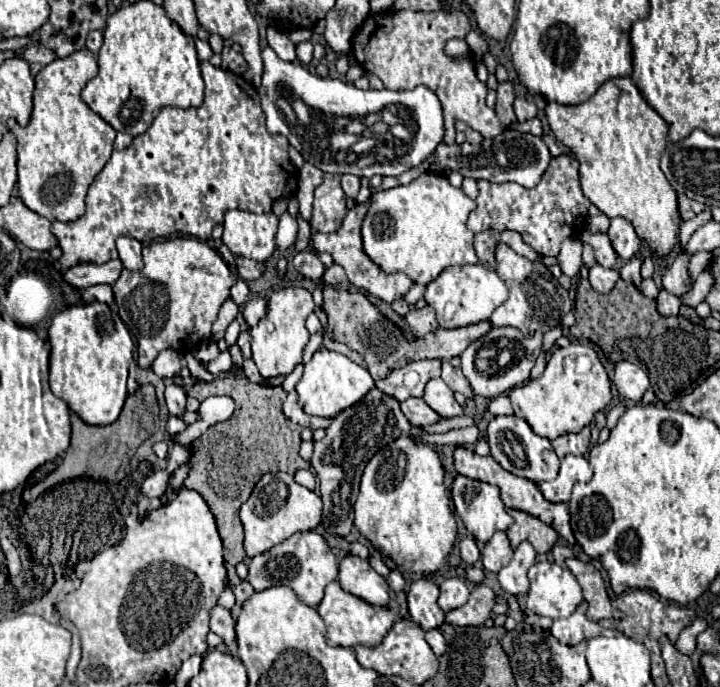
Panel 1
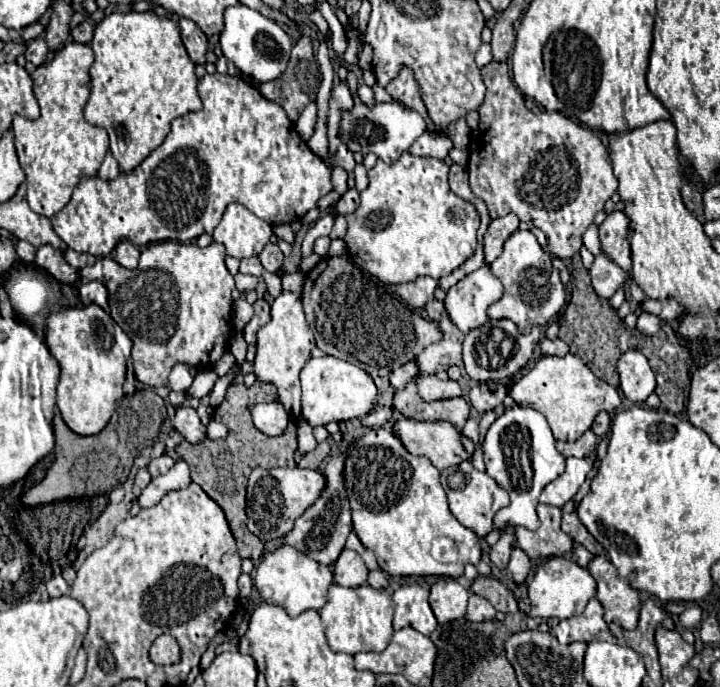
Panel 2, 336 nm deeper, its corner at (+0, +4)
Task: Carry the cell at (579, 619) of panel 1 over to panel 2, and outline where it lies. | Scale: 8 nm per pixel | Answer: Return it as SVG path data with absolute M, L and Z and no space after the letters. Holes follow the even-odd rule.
M592 598L586 606L586 610L574 618L562 620L556 628L554 634L560 644L572 644L572 642L594 642L594 640L610 640L612 634L602 618L604 608L602 604Z

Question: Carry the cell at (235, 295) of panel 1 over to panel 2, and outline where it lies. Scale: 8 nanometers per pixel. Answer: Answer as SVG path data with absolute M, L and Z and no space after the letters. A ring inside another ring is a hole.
M240 272L234 276L234 280L236 280L236 288L240 292L250 292L258 284L258 278L256 276L246 276L246 274L240 274Z

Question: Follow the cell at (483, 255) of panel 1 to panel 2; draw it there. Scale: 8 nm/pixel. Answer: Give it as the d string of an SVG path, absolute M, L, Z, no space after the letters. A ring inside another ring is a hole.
M506 214L502 218L496 218L490 222L486 234L484 234L484 252L486 252L486 264L492 264L500 254L506 238L518 230L518 216Z

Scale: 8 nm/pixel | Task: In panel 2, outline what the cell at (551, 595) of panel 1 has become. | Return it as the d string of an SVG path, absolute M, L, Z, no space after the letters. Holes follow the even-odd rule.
M558 556L558 558L550 558L546 564L542 564L536 570L534 580L528 586L528 596L530 596L530 616L572 618L582 614L588 600L596 596L596 580L586 568L578 566L576 562L564 556Z

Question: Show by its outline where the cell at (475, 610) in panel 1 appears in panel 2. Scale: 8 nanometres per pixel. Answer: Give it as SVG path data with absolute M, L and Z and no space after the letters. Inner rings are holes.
M476 594L470 596L468 614L466 614L466 618L470 622L486 622L486 620L494 620L494 616L496 616L496 610L488 600L484 600L482 596L476 596Z

